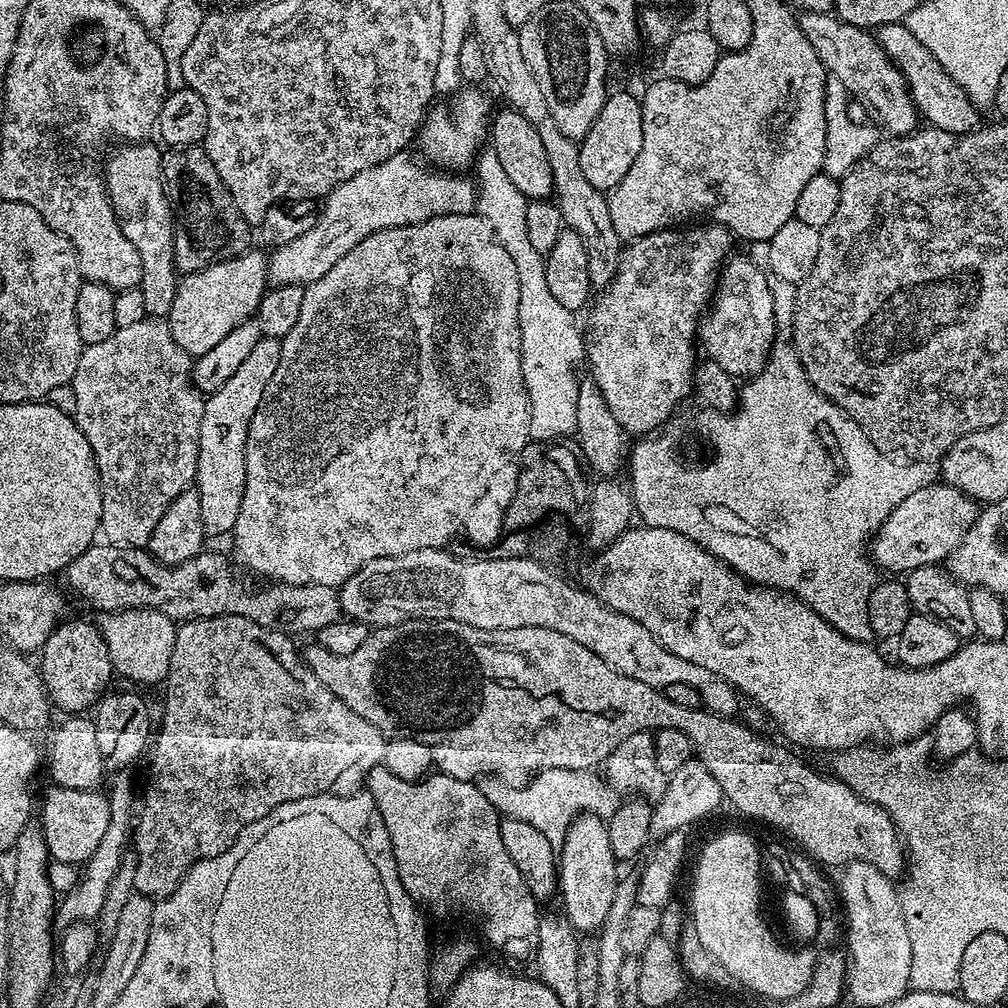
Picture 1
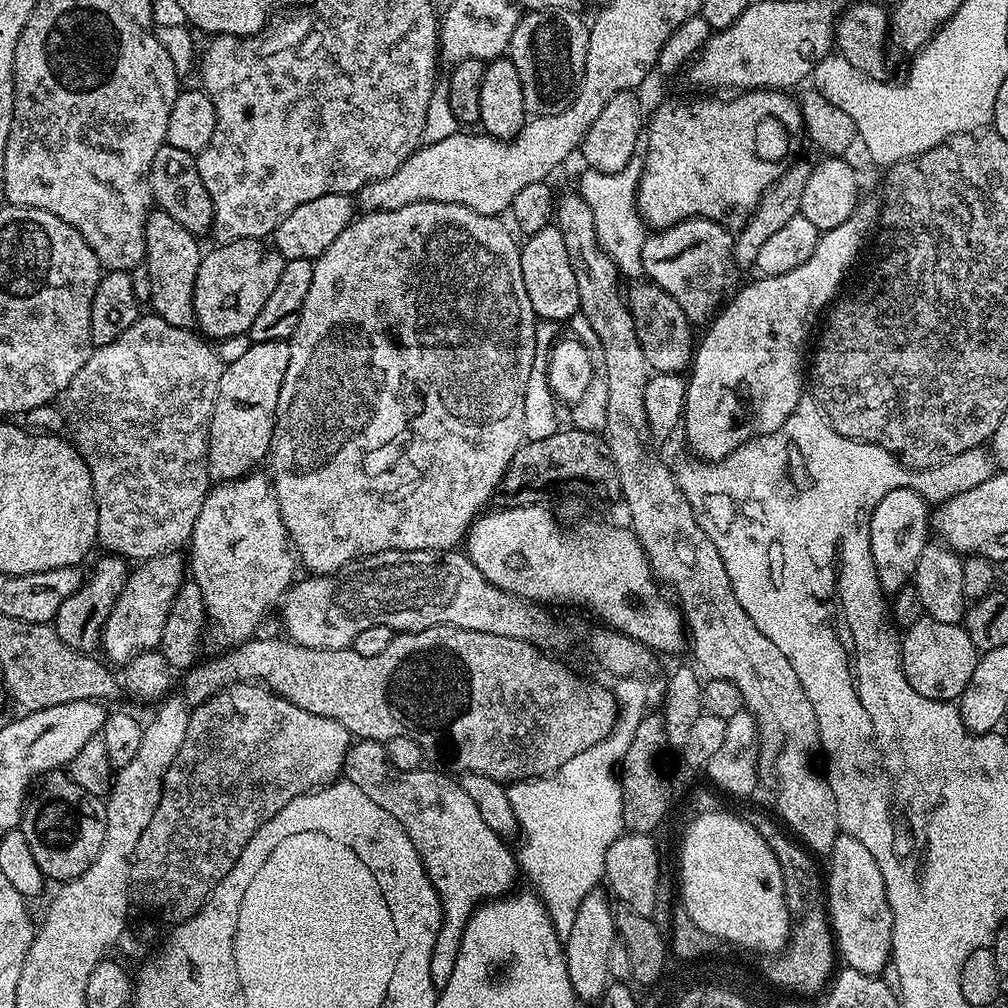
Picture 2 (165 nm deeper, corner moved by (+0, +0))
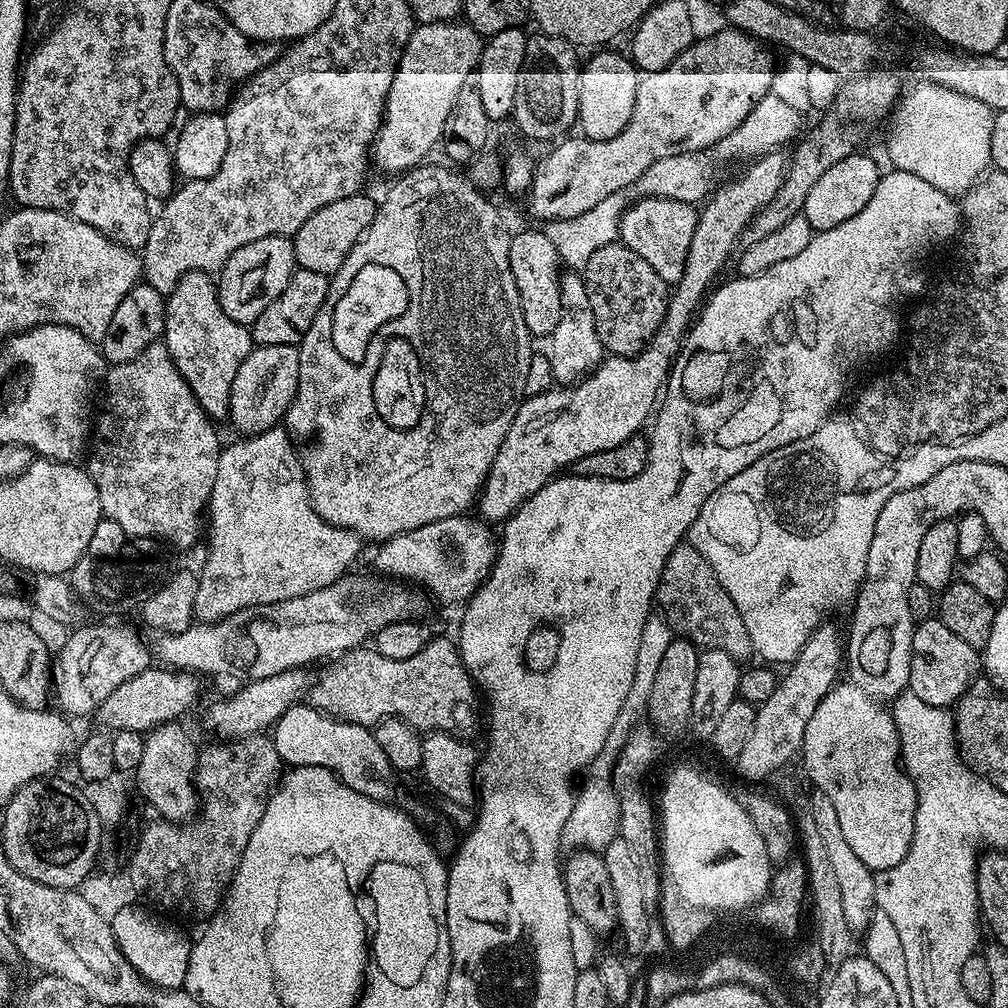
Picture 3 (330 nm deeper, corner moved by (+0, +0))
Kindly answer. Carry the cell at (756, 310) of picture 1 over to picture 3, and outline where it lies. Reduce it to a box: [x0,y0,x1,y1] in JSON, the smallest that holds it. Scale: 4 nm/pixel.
[619,197,697,286]

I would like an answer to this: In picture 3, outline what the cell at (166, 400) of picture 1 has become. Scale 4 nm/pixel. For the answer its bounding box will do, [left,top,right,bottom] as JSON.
[86,342,222,548]

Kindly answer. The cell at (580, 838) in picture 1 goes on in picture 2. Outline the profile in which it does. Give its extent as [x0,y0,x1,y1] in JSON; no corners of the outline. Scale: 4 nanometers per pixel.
[564,890,618,1001]

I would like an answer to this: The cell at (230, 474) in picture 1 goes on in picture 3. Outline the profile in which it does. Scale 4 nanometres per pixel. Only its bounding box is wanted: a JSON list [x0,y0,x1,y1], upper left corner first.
[227,345,300,434]

